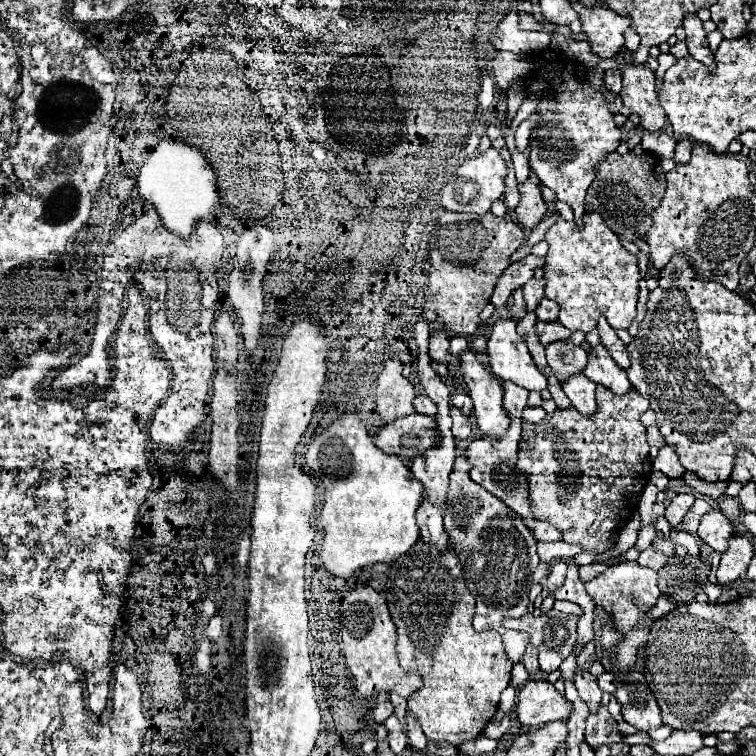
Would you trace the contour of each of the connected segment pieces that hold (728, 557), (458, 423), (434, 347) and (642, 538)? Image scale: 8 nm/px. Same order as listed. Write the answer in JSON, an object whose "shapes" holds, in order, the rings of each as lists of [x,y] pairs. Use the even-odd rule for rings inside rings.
{"shapes":[[[[732,536],[730,540],[732,540],[732,546],[720,554],[720,566],[716,570],[716,582],[720,586],[740,578],[746,572],[750,560],[754,556],[754,550],[752,550],[752,544],[748,542],[748,538]]],[[[456,406],[450,408],[450,416],[454,420],[452,424],[452,434],[454,438],[462,440],[462,438],[468,438],[470,432],[472,432],[472,420],[468,416],[464,416],[464,412],[460,412]]],[[[434,330],[430,334],[430,358],[440,364],[448,364],[448,334],[444,330]]],[[[654,525],[642,527],[638,532],[637,541],[635,543],[636,548],[642,552],[642,550],[651,546],[655,536],[656,529]]]]}

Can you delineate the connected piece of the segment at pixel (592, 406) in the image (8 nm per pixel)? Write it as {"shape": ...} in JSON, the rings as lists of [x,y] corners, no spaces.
{"shape":[[[576,374],[572,376],[572,380],[562,384],[566,396],[570,398],[572,406],[584,414],[584,416],[592,416],[596,412],[596,384],[592,380],[588,380],[584,374]]]}

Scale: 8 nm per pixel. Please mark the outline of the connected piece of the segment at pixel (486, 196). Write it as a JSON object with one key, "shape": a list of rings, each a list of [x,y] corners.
{"shape":[[[494,148],[476,152],[468,162],[460,164],[460,168],[456,168],[452,176],[448,176],[448,184],[444,184],[444,196],[440,196],[440,204],[452,212],[474,212],[478,216],[484,216],[490,210],[490,204],[504,196],[506,174],[508,166]]]}

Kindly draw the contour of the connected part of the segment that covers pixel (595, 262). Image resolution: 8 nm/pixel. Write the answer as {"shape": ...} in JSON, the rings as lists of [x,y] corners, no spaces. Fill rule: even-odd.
{"shape":[[[590,212],[584,216],[584,228],[580,230],[576,222],[566,222],[558,220],[554,226],[548,228],[546,238],[548,242],[548,254],[546,254],[546,264],[544,264],[544,292],[546,298],[554,300],[560,304],[560,316],[558,322],[562,322],[568,330],[576,332],[592,332],[596,330],[596,324],[600,316],[608,318],[608,324],[614,330],[628,330],[634,316],[636,316],[636,300],[638,300],[638,260],[632,256],[618,240],[618,236],[604,224],[602,216],[596,216],[596,212]]]}

